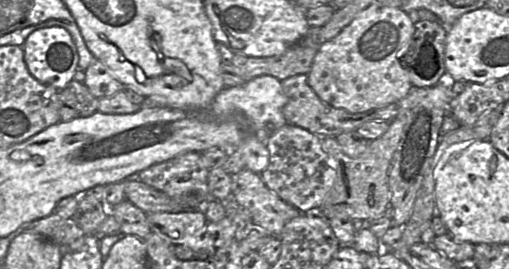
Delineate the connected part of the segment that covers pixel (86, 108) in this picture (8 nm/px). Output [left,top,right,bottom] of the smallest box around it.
[58,80,98,121]

